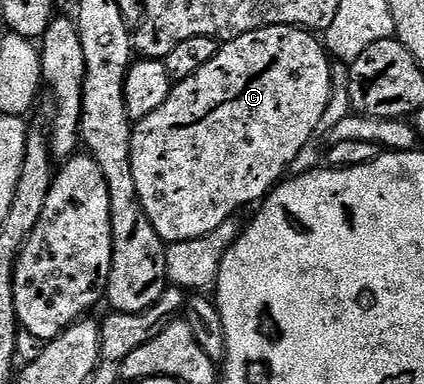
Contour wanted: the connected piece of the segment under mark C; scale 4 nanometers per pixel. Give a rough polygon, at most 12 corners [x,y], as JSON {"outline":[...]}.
{"outline":[[315,33],[225,41],[135,123],[166,244],[259,203],[313,141]]}

